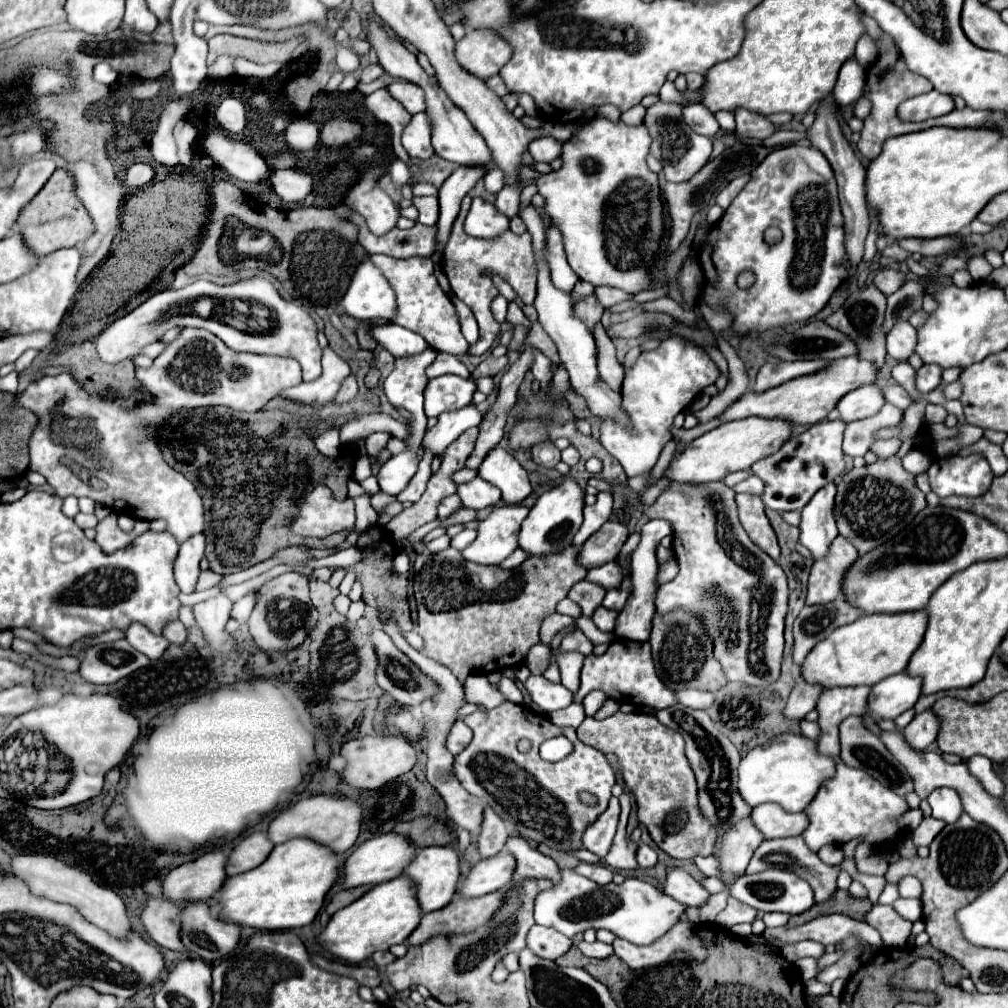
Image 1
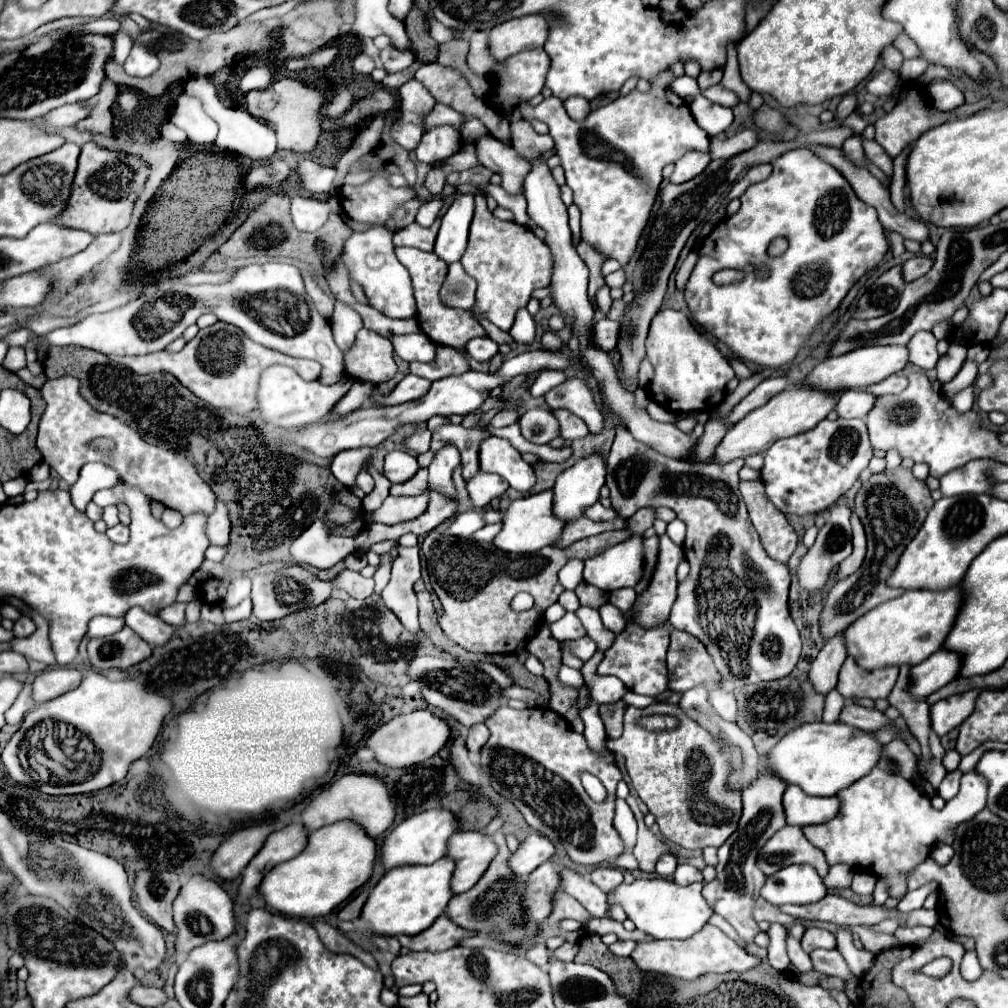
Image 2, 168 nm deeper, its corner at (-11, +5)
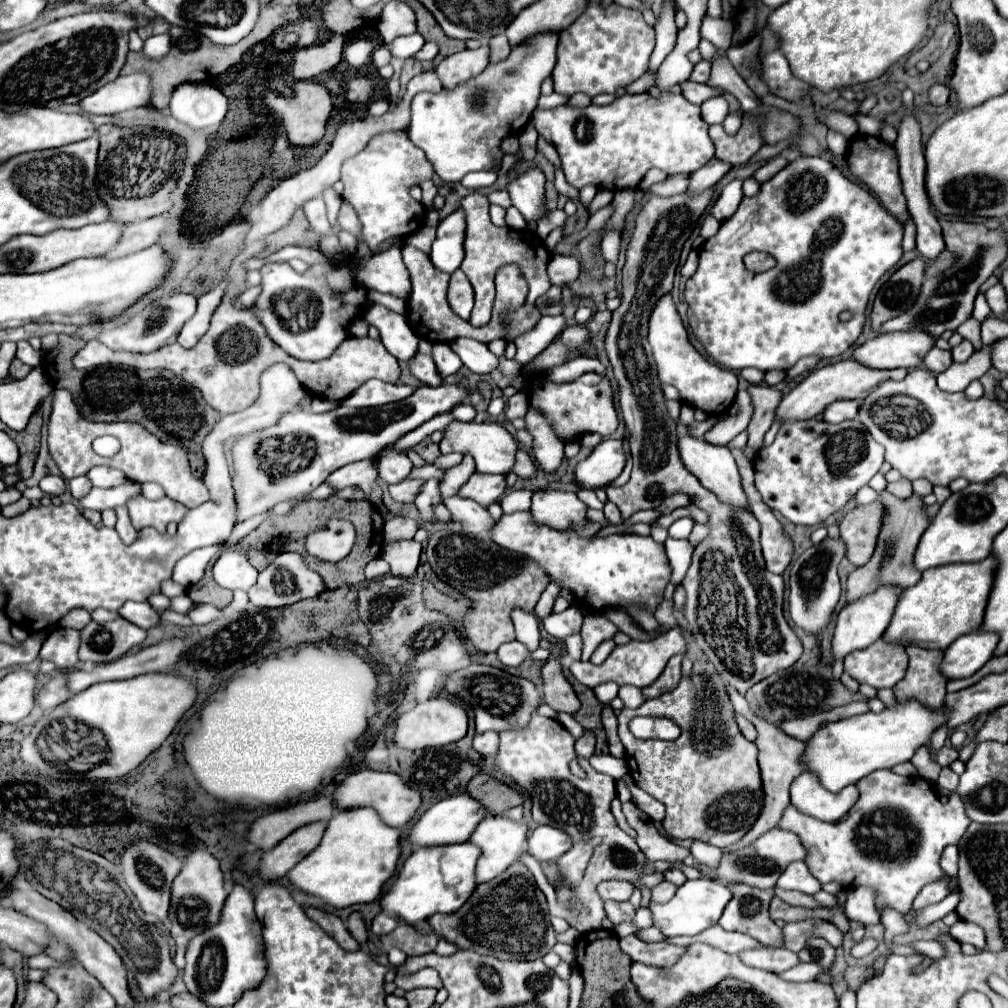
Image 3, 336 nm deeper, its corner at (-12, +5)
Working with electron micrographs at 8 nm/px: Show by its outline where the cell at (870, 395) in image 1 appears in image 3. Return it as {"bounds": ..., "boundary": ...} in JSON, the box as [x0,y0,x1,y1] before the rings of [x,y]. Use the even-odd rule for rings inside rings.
{"bounds":[822,400,860,424],"boundary":[[[840,400],[840,402],[830,404],[830,406],[824,410],[822,418],[824,418],[826,422],[830,422],[830,424],[840,424],[840,422],[844,422],[844,420],[856,418],[858,408],[860,408],[860,404],[858,404],[856,400]]]}

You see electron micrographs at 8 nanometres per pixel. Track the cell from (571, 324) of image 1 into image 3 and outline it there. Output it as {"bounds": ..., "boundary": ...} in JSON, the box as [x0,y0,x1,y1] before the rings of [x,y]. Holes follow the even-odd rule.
{"bounds":[680,436,750,512],"boundary":[[[680,436],[680,456],[682,456],[684,466],[702,482],[702,486],[708,488],[710,492],[716,492],[720,502],[734,506],[734,508],[744,508],[750,512],[748,498],[744,496],[744,490],[740,484],[738,468],[734,466],[734,456],[726,446],[712,446],[708,442],[692,438],[692,436]]]}

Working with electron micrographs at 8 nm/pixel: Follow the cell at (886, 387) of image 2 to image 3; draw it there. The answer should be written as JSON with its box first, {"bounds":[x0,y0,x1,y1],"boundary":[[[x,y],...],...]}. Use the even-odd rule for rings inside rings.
{"bounds":[776,358,908,422],"boundary":[[[852,358],[836,362],[836,364],[828,364],[824,368],[810,372],[810,376],[806,376],[796,388],[792,388],[788,394],[784,394],[784,398],[776,410],[776,418],[782,422],[816,418],[818,414],[824,412],[824,408],[828,404],[832,404],[836,400],[864,400],[864,396],[868,396],[872,392],[872,388],[878,388],[878,384],[882,384],[884,380],[902,380],[906,374],[908,374],[906,368],[872,370]]]}

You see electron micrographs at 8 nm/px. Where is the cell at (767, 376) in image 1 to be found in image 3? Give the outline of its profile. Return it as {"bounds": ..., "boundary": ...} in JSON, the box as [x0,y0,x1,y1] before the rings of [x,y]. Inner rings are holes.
{"bounds":[704,390,752,446],"boundary":[[[740,390],[736,396],[736,404],[740,404],[740,412],[732,418],[726,420],[718,420],[706,434],[704,440],[708,440],[710,444],[716,446],[726,446],[734,436],[738,436],[742,430],[746,430],[750,416],[752,416],[752,402],[750,402],[750,394],[746,390]]]}

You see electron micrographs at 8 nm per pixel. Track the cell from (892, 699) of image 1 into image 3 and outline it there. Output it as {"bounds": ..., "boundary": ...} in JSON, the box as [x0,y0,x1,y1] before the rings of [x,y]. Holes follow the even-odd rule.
{"bounds":[942,630,1000,680],"boundary":[[[984,630],[960,636],[956,642],[952,642],[952,646],[946,648],[942,660],[942,674],[950,680],[972,676],[994,656],[998,640],[1000,636],[996,632]]]}

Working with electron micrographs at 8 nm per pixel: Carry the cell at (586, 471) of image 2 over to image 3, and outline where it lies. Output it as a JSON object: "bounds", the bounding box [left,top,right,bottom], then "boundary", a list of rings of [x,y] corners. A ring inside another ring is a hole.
{"bounds":[576,440,626,488],"boundary":[[[604,440],[586,460],[576,468],[576,482],[582,488],[600,488],[616,480],[626,466],[624,440]]]}

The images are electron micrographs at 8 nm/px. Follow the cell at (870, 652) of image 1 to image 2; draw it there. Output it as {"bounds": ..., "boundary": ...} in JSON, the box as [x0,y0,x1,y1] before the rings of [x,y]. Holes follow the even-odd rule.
{"bounds":[845,586,961,672],"boundary":[[[959,586],[943,592],[921,592],[921,590],[905,592],[895,600],[879,604],[845,630],[847,654],[867,672],[887,666],[921,664],[941,648],[945,636],[953,626],[959,606],[961,606]]]}

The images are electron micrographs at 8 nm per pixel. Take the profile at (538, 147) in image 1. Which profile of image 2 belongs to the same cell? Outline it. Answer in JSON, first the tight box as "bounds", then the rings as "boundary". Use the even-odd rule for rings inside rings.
{"bounds":[510,120,553,158],"boundary":[[[521,120],[510,124],[511,133],[513,135],[512,146],[523,158],[531,158],[533,154],[539,152],[547,152],[553,150],[553,140],[549,134],[537,134],[530,122]]]}

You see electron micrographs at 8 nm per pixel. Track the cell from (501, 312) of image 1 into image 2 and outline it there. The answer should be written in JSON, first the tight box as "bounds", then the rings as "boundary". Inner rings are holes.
{"bounds":[509,308,535,344],"boundary":[[[519,308],[517,316],[515,316],[515,324],[511,326],[509,334],[513,336],[515,342],[523,342],[529,344],[535,338],[535,322],[531,318],[531,314],[525,308]]]}

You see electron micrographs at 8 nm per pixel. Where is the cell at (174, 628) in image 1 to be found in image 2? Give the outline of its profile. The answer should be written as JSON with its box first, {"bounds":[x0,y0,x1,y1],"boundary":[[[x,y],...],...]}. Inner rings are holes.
{"bounds":[159,602,187,628],"boundary":[[[175,602],[175,604],[171,604],[171,606],[167,606],[167,608],[163,608],[161,612],[159,612],[159,616],[167,622],[167,624],[171,624],[171,626],[175,626],[175,628],[181,628],[187,620],[185,620],[185,604],[181,604],[181,602]]]}

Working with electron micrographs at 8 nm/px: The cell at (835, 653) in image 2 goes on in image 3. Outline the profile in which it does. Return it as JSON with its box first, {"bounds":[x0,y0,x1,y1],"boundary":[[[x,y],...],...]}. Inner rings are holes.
{"bounds":[832,588,904,660],"boundary":[[[878,588],[876,592],[872,592],[872,596],[864,596],[864,600],[856,600],[842,608],[842,612],[838,614],[838,620],[836,620],[836,632],[834,632],[834,640],[832,640],[834,660],[844,658],[854,650],[862,650],[866,646],[870,646],[884,634],[888,620],[892,620],[892,612],[896,608],[896,600],[900,598],[900,592],[904,592],[904,588]]]}

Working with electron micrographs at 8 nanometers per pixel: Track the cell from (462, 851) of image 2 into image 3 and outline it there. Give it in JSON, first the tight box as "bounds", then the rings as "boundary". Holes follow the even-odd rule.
{"bounds":[470,816,528,882],"boundary":[[[488,816],[482,820],[470,838],[482,850],[476,868],[478,882],[488,882],[514,862],[520,862],[520,856],[528,852],[526,836],[528,826],[508,816]]]}

